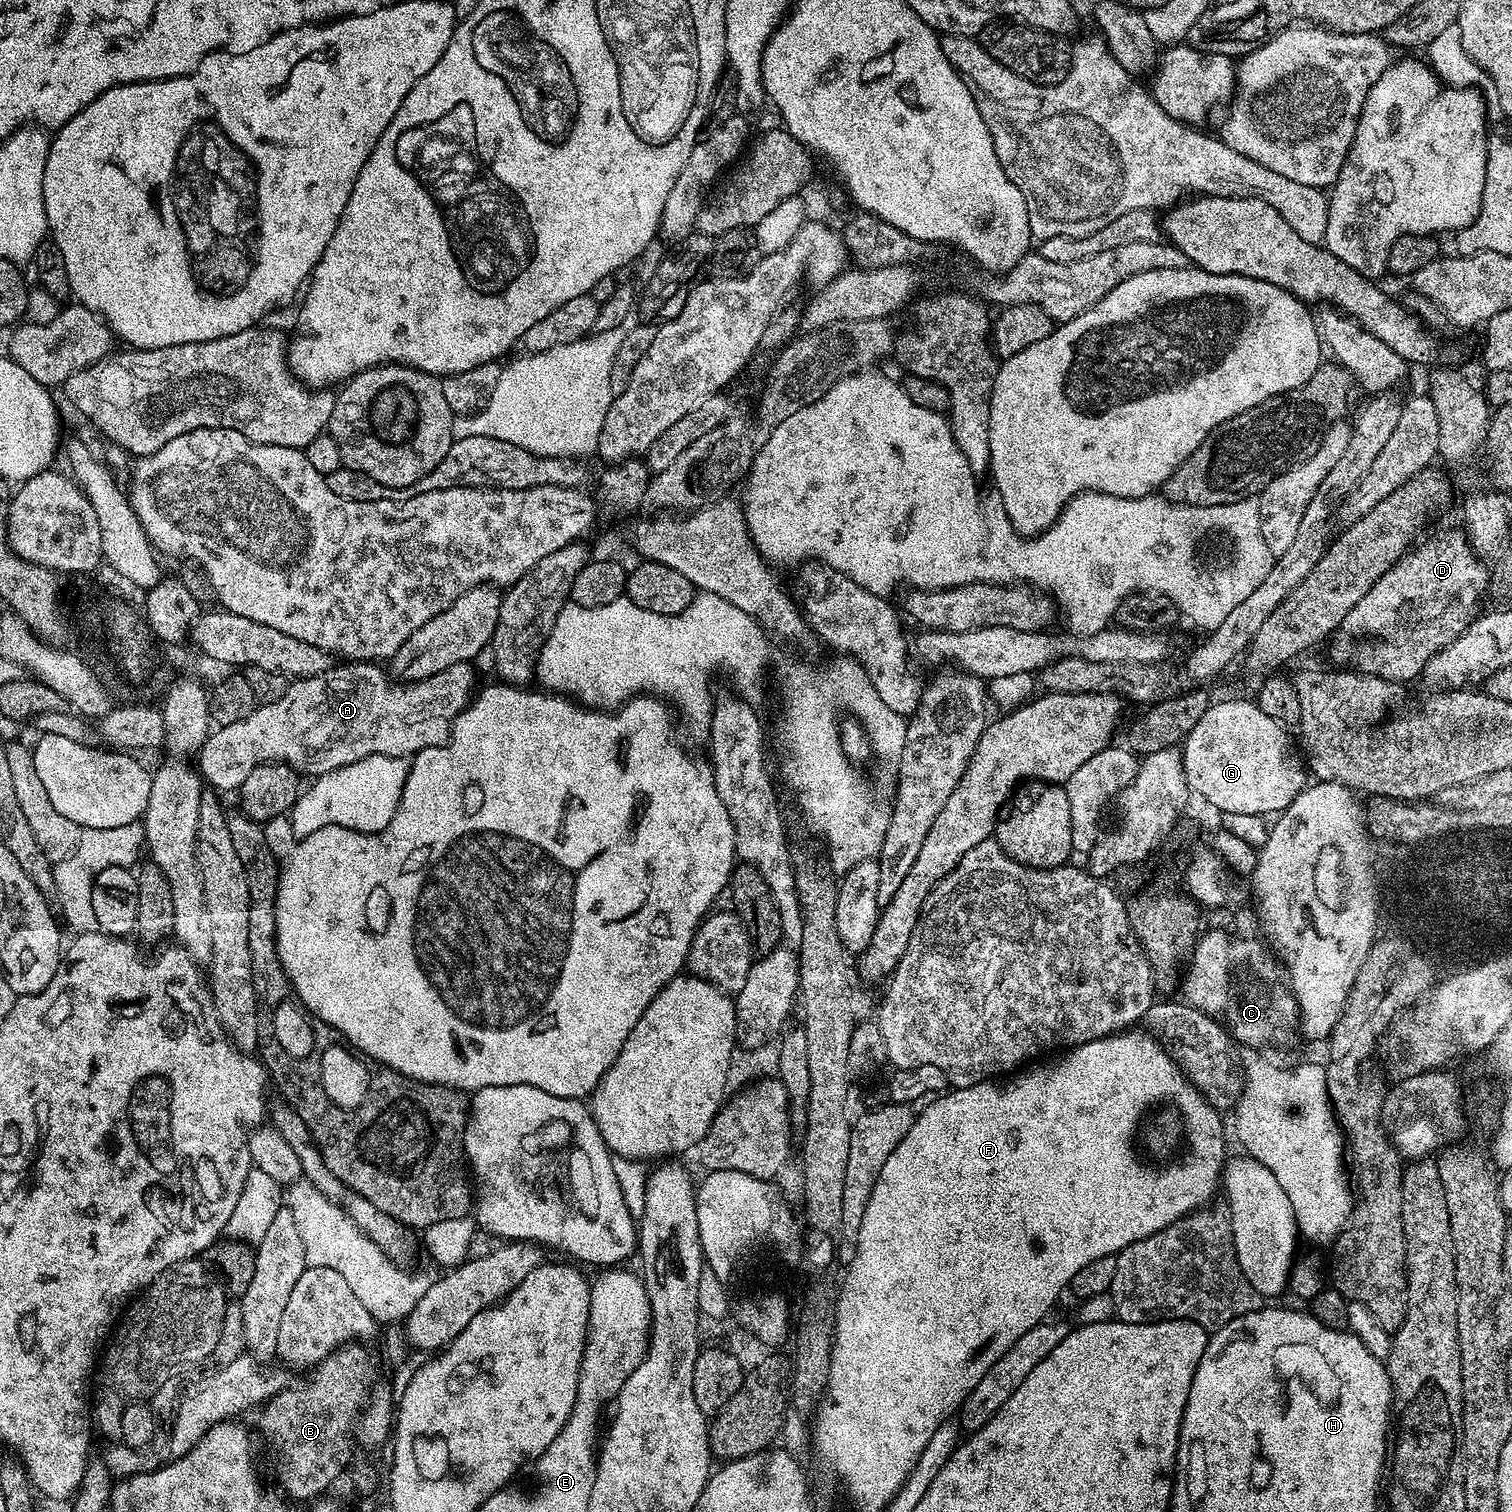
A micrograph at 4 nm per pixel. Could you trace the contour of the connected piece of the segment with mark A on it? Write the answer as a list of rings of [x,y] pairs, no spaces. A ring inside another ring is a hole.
[[[344,662],[341,665],[341,668],[329,666],[322,674],[305,680],[293,679],[278,702],[259,705],[250,718],[242,718],[242,722],[219,725],[198,753],[201,777],[207,783],[209,780],[213,784],[209,785],[221,793],[235,793],[242,782],[246,782],[250,770],[260,764],[283,762],[305,777],[315,778],[371,756],[411,758],[424,748],[437,748],[448,743],[452,721],[468,707],[478,688],[476,672],[468,662],[450,666],[442,670],[442,674],[415,682],[397,682],[376,662]]]

